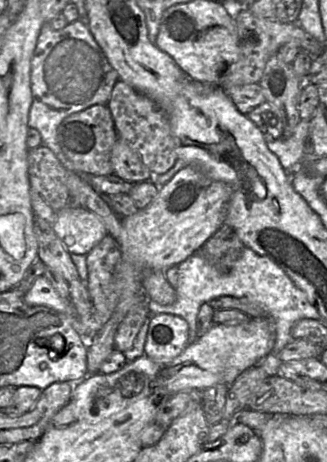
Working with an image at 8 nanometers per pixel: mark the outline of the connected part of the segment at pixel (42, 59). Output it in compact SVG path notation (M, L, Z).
M81 18L68 23L60 30L53 29L50 23L45 23L42 26L31 60L30 83L32 104L29 111L28 126L40 132L42 145L48 147L68 171L79 174L86 181L88 181L88 176L91 174L78 172L73 163L66 157L58 141L58 127L66 117L74 113L83 111L93 105L107 104L113 87L118 80L118 73L110 65L102 48Z

